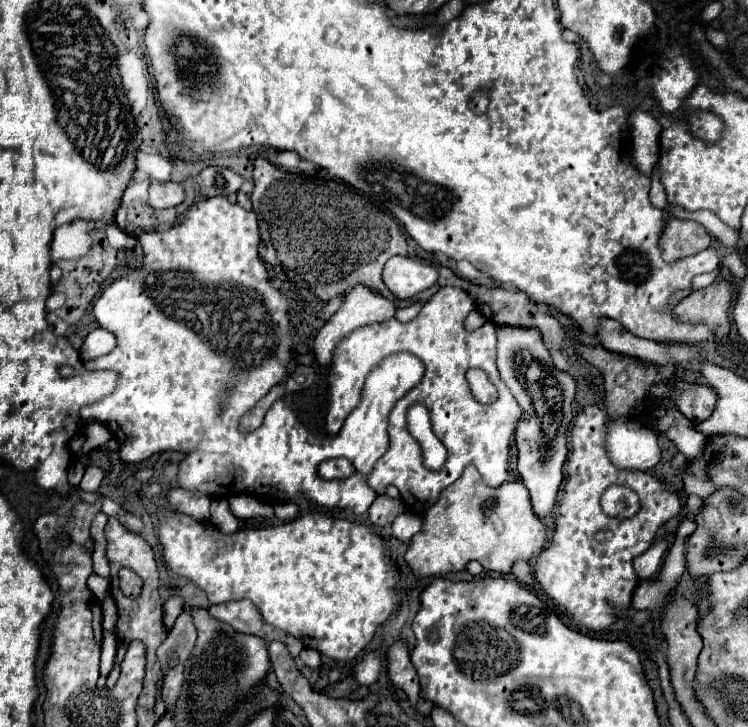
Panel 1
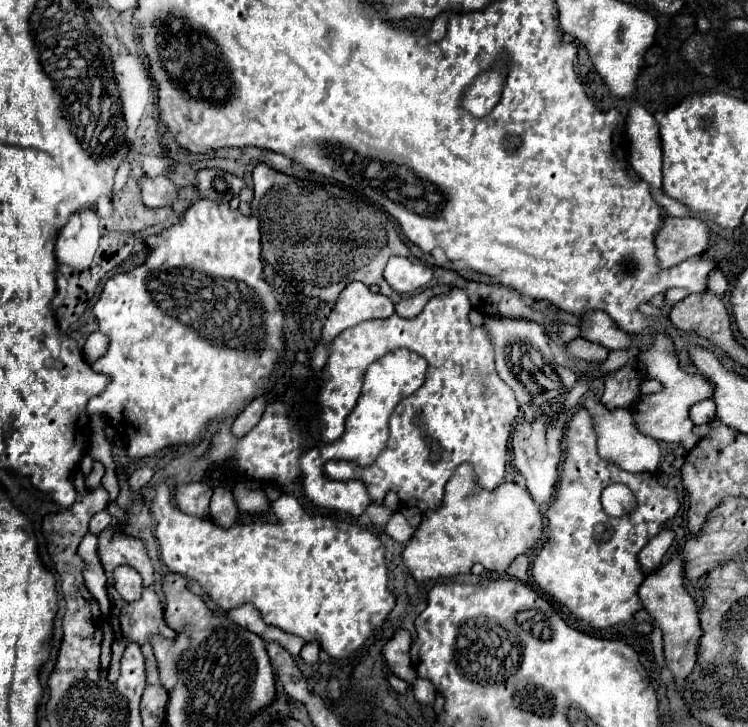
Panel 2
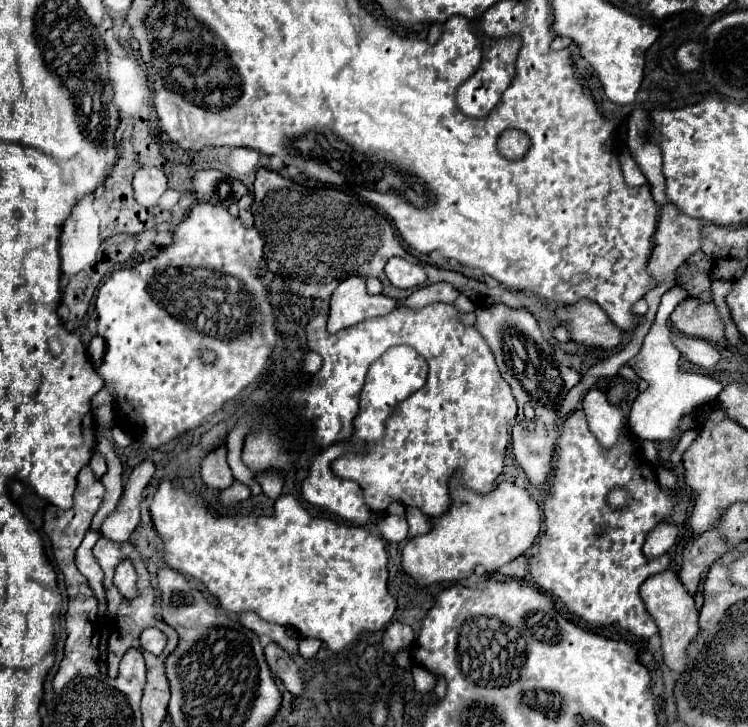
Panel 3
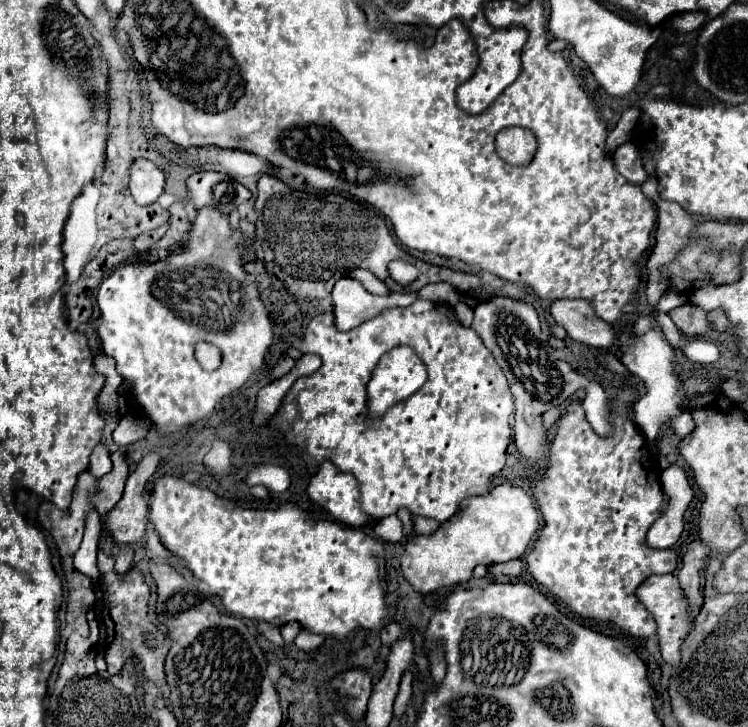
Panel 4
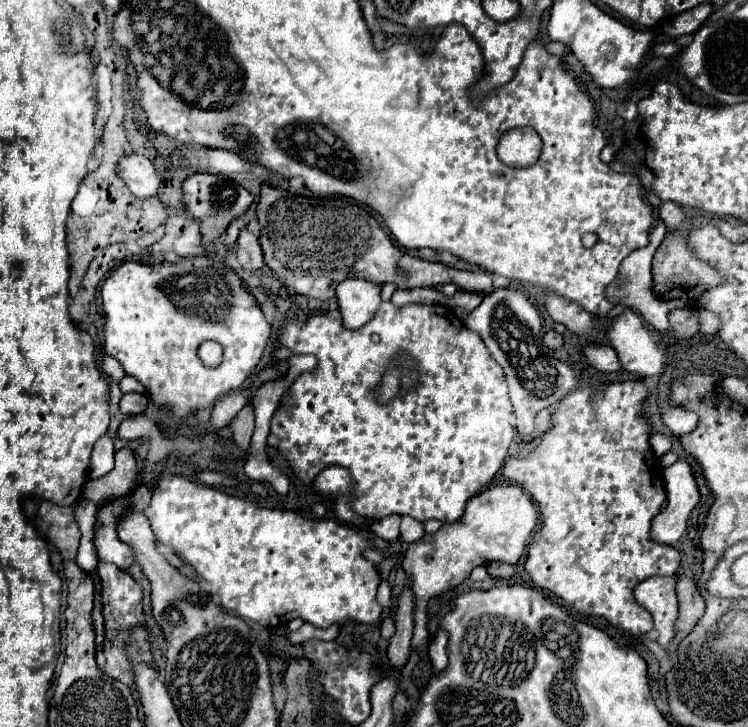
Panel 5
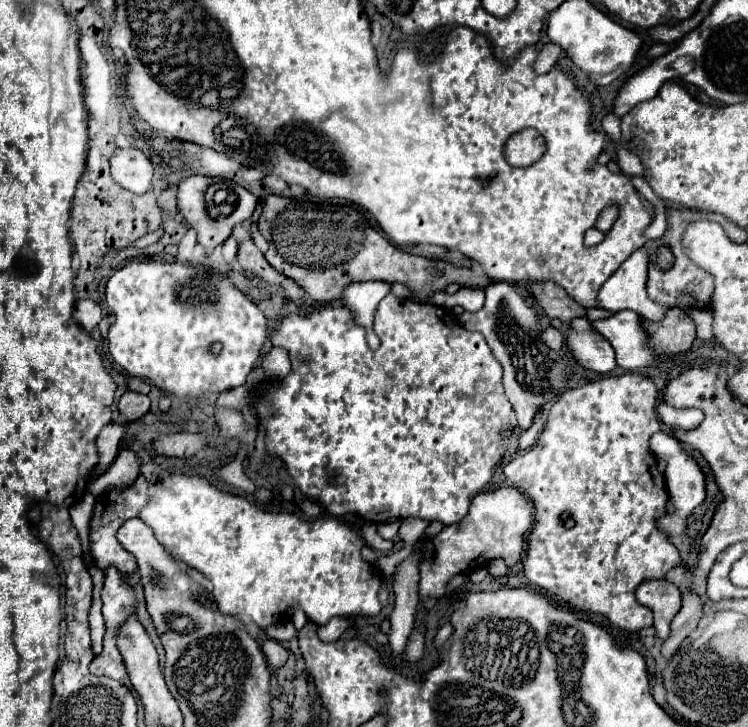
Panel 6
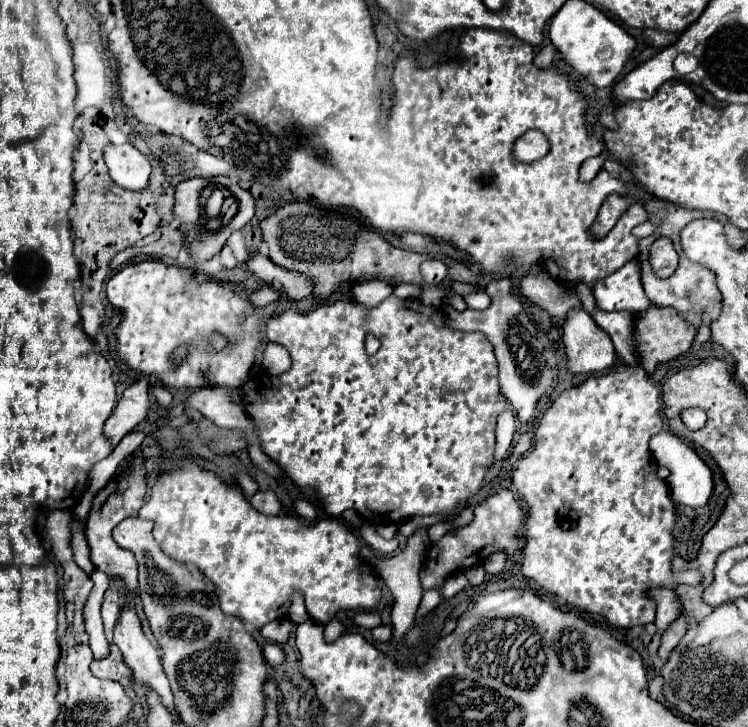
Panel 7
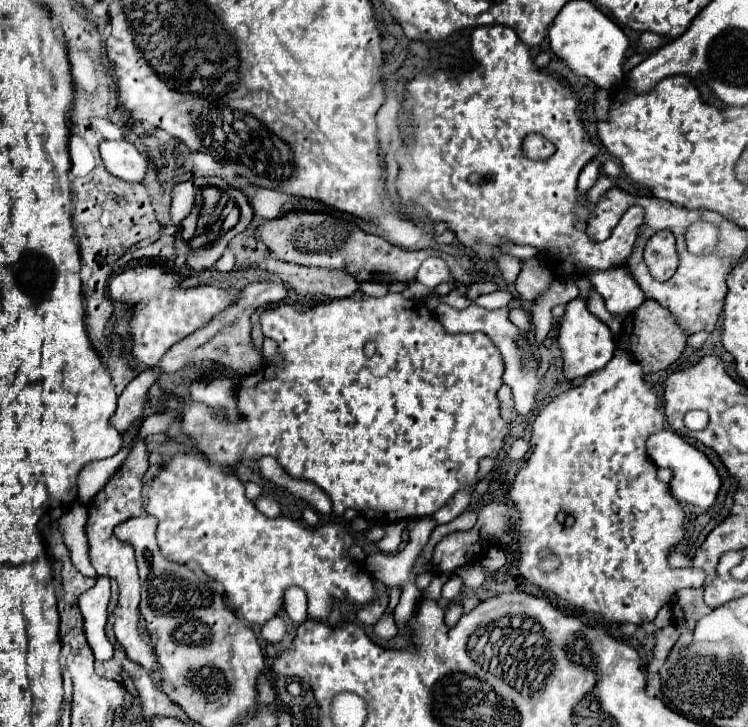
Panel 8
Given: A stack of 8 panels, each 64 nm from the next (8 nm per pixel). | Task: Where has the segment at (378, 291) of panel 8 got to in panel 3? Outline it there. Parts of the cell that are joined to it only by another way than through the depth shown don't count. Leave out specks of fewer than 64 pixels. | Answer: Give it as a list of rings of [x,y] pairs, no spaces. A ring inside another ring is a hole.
[[[350,276],[338,284],[330,298],[328,330],[338,332],[356,326],[362,320],[384,316],[400,306],[400,300],[388,296],[370,296],[360,276]]]

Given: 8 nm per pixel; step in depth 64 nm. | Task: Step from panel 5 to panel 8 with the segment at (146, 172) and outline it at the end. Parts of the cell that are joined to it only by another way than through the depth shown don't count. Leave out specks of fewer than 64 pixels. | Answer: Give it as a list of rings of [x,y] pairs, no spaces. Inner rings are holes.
[[[104,140],[100,146],[104,166],[110,174],[128,180],[128,182],[140,182],[146,174],[148,160],[136,150],[134,144],[122,140],[122,142],[112,142]]]

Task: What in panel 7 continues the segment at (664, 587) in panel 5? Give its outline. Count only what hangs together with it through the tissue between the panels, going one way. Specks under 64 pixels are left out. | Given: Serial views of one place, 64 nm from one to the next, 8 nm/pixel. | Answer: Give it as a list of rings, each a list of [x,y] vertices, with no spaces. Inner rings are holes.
[[[656,588],[656,590],[652,590],[650,594],[652,594],[652,598],[654,598],[656,604],[658,604],[654,624],[658,626],[660,632],[664,632],[664,630],[680,616],[680,602],[676,600],[676,592],[674,592],[674,590]]]

